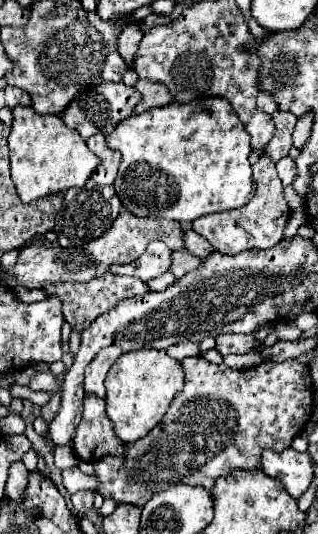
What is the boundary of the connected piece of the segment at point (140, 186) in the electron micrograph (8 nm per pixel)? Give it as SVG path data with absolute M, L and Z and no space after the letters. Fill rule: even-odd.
M220 97L194 99L192 103L172 101L166 107L130 115L120 121L116 129L106 137L110 149L122 153L118 177L114 181L116 195L122 205L138 217L164 217L180 223L192 223L194 219L244 207L252 197L252 167L250 167L250 135L240 123L240 117L232 111L232 105Z

